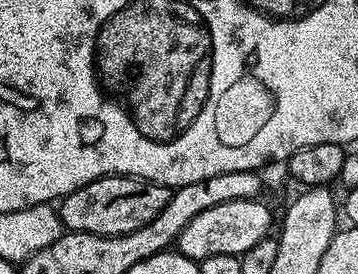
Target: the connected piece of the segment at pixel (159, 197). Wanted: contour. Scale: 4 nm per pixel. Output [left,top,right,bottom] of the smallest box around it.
[57,176,172,236]

